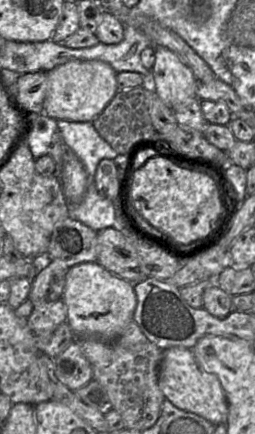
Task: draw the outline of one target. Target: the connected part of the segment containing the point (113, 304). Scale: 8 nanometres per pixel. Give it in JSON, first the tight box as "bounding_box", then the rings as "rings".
{"bounding_box":[62,262,137,341],"rings":[[[84,262],[67,271],[62,300],[67,308],[67,323],[76,339],[114,341],[133,321],[137,297],[133,284],[105,269],[97,262]]]}

